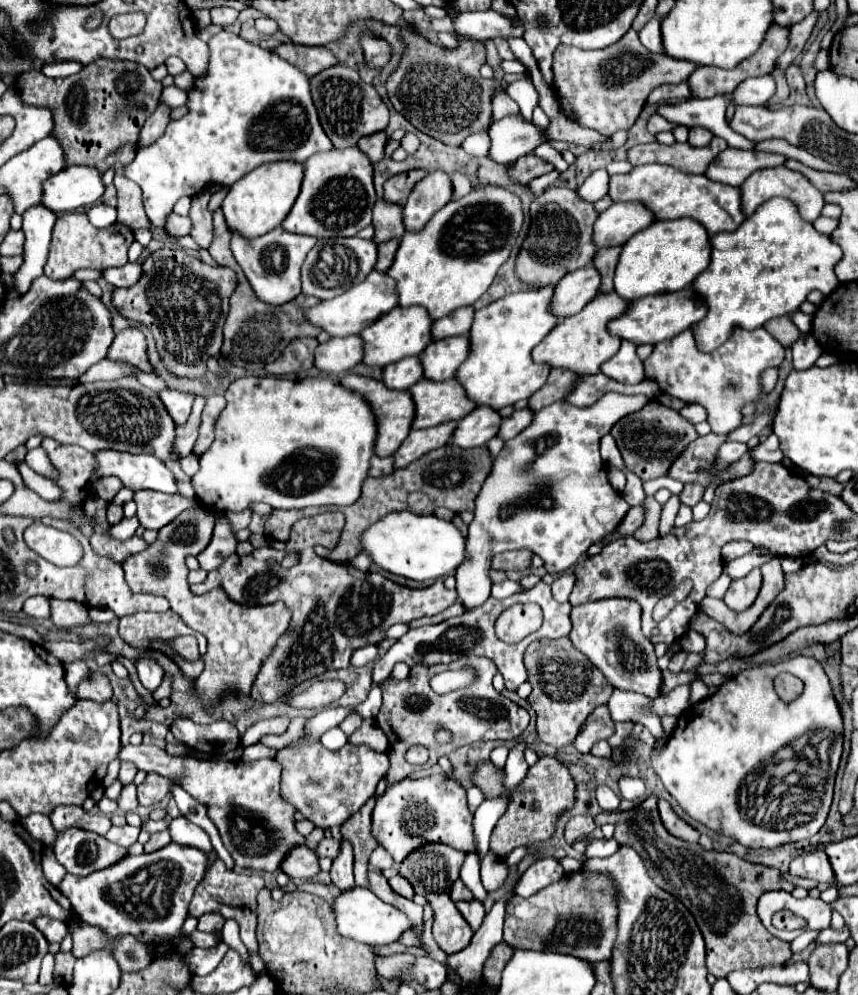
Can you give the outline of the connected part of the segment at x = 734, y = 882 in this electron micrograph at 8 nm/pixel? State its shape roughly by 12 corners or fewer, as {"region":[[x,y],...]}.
{"region":[[657,797],[595,825],[639,851],[693,913],[707,969],[785,965],[791,943],[757,899],[793,891],[775,867],[673,837]]}

